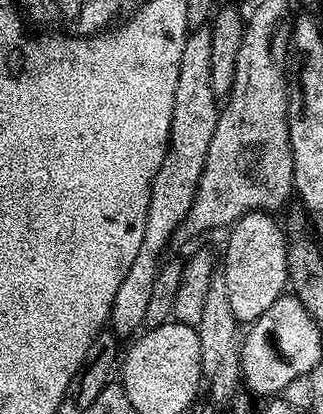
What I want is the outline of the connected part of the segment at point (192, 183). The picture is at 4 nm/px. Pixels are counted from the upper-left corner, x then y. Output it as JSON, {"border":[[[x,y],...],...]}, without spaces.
{"border":[[[208,25],[198,26],[190,29],[183,44],[183,57],[179,60],[179,80],[175,87],[175,108],[171,108],[169,147],[151,188],[151,204],[147,208],[147,228],[143,232],[143,244],[139,244],[139,252],[135,256],[135,264],[131,264],[131,272],[127,272],[123,284],[119,286],[119,292],[115,292],[115,304],[109,313],[108,325],[114,335],[133,336],[142,329],[147,304],[151,301],[153,277],[159,269],[157,257],[164,252],[165,245],[170,245],[173,233],[189,215],[207,164],[207,144],[211,144],[211,136],[215,136],[218,113],[219,96],[211,88],[211,29]]]}

